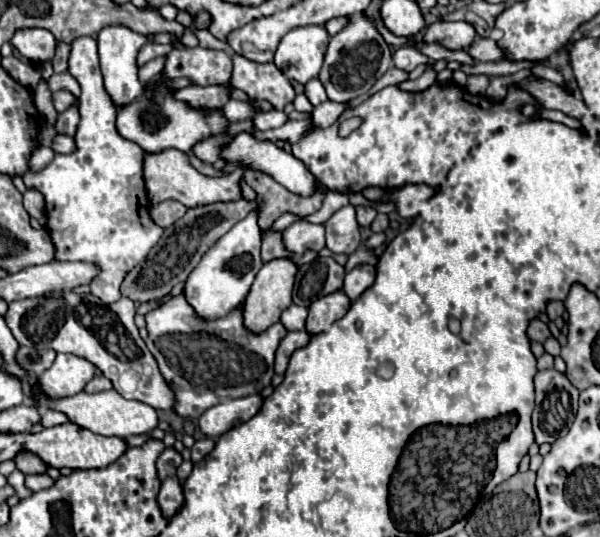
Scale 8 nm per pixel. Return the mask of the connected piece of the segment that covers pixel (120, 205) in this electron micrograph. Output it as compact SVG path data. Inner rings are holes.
M90 36L76 38L70 44L70 58L68 58L68 72L78 80L82 94L80 94L80 124L78 132L74 136L78 150L68 156L54 156L54 160L38 170L38 172L26 172L24 184L28 190L38 190L46 200L46 216L48 216L48 232L56 246L56 260L84 260L94 262L102 268L100 276L92 280L90 288L96 298L100 298L106 304L120 300L120 284L130 268L134 268L146 254L156 246L156 242L162 236L162 228L156 226L148 216L148 198L144 188L144 174L142 174L142 158L144 150L140 146L134 146L134 142L128 142L122 138L116 130L116 108L112 100L108 98L98 66L98 50L96 40Z

